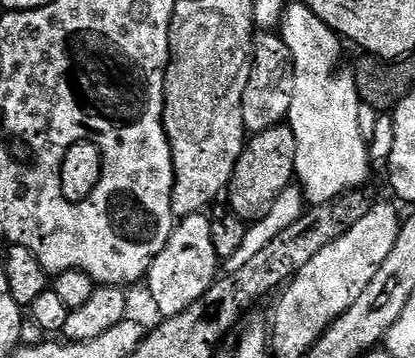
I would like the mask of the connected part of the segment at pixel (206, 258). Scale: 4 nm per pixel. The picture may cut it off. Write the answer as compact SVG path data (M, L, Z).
M205 212L193 213L181 218L170 232L168 243L152 259L146 270L144 286L150 292L150 301L162 312L163 318L180 315L200 295L210 290L220 273L220 258L212 247L211 218Z

